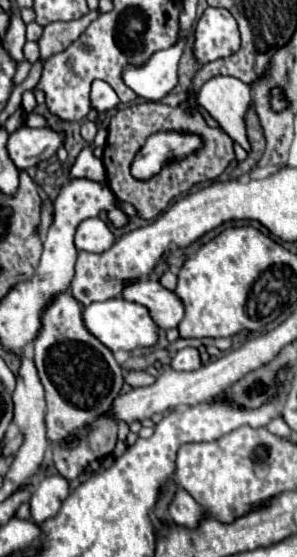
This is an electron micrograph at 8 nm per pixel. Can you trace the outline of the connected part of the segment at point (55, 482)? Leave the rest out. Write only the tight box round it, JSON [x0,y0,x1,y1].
[30,475,70,523]

